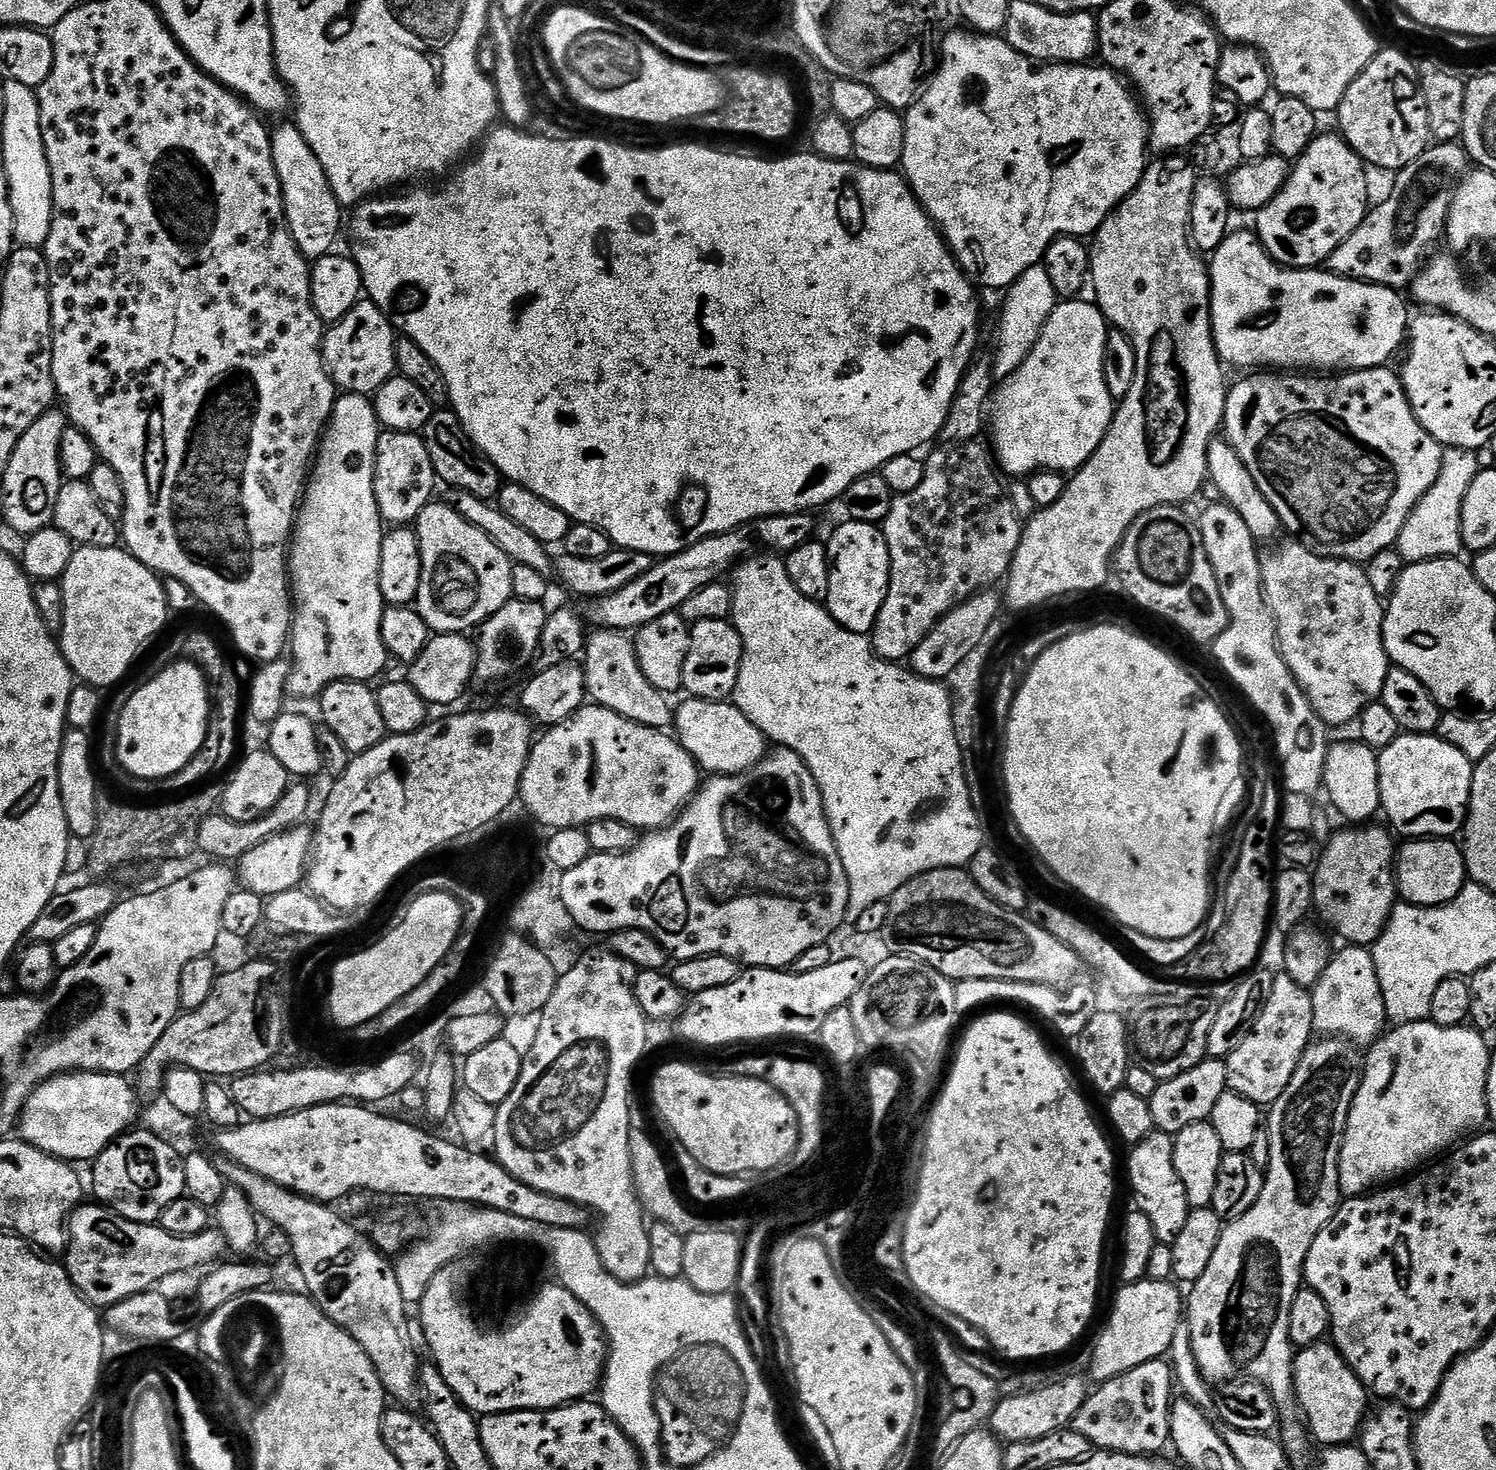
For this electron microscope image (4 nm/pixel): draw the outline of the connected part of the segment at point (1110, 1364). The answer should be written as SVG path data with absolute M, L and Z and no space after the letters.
M1147 1278L1124 1284L1121 1292L1117 1294L1116 1301L1112 1304L1112 1313L1108 1316L1108 1321L1104 1324L1104 1329L1100 1332L1100 1337L1096 1340L1096 1345L1092 1348L1092 1376L1091 1379L1097 1385L1102 1385L1108 1380L1118 1378L1134 1366L1142 1366L1151 1360L1158 1360L1167 1357L1170 1346L1174 1342L1174 1334L1182 1327L1182 1317L1186 1312L1186 1300L1181 1289L1172 1280L1149 1280Z

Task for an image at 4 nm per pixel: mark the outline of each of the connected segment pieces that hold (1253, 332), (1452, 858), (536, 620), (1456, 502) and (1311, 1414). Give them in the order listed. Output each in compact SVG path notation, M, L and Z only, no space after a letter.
M1229 231L1221 244L1210 256L1210 279L1212 281L1212 299L1214 301L1214 335L1216 337L1216 352L1225 365L1233 364L1244 370L1347 370L1359 372L1366 368L1383 368L1389 363L1388 359L1405 343L1410 332L1410 315L1408 308L1399 291L1387 288L1381 284L1370 284L1366 280L1347 280L1344 276L1335 276L1327 270L1310 268L1285 268L1262 246L1255 231Z
M1452 838L1409 839L1401 848L1399 845L1394 871L1399 899L1423 908L1437 908L1440 904L1450 902L1464 889L1469 879L1463 847Z
M511 599L507 604L496 611L478 629L480 640L476 645L475 679L485 680L492 684L495 680L508 680L516 676L527 664L535 661L540 650L540 639L548 621L549 609L544 609L541 602L526 602L525 600Z
M1444 449L1442 470L1434 486L1430 486L1430 490L1426 490L1423 498L1416 503L1394 545L1397 554L1404 559L1405 565L1456 558L1465 551L1462 542L1462 502L1466 498L1466 490L1470 490L1470 482L1474 482L1480 470L1480 456L1473 449Z
M1321 1342L1301 1348L1295 1353L1294 1370L1295 1403L1304 1411L1307 1431L1320 1446L1336 1448L1339 1444L1352 1444L1359 1437L1364 1417L1370 1411L1370 1393L1356 1377L1354 1370L1344 1361L1344 1355L1331 1342Z

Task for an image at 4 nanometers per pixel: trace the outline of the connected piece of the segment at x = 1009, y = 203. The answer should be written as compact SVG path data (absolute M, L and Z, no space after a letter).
M963 30L964 32L952 32L948 37L943 37L942 43L938 48L939 64L933 71L926 87L921 91L917 101L911 108L903 113L904 129L906 130L906 146L904 153L900 159L902 165L902 175L908 181L908 185L912 187L912 192L916 195L916 200L924 211L927 212L928 217L931 218L932 223L940 229L940 235L944 237L945 244L952 249L952 255L956 257L956 263L960 265L960 269L965 276L972 281L973 285L984 288L1000 288L999 290L1007 290L1012 283L1018 278L1022 278L1022 274L1026 274L1026 270L1030 270L1035 264L1043 261L1046 250L1055 242L1058 236L1075 236L1077 238L1092 238L1095 237L1097 230L1102 226L1102 222L1106 222L1106 218L1118 205L1127 198L1128 195L1135 190L1138 182L1142 178L1144 169L1150 163L1150 149L1148 146L1148 118L1137 97L1134 95L1133 89L1117 73L1113 72L1107 66L1099 66L1100 68L1088 68L1087 63L1082 64L1046 64L1041 63L1037 66L1028 57L1023 56L1018 50L1014 50L1014 46L1010 46L1007 39L1001 38L996 34L977 34L972 30Z

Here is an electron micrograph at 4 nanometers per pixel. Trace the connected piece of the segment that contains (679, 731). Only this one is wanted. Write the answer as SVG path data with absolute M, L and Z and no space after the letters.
M695 698L685 699L681 708L677 707L674 712L674 732L681 746L696 759L705 773L718 776L737 776L739 772L747 772L755 766L769 751L769 741L764 739L762 730L738 710L735 703L722 700L697 700Z

